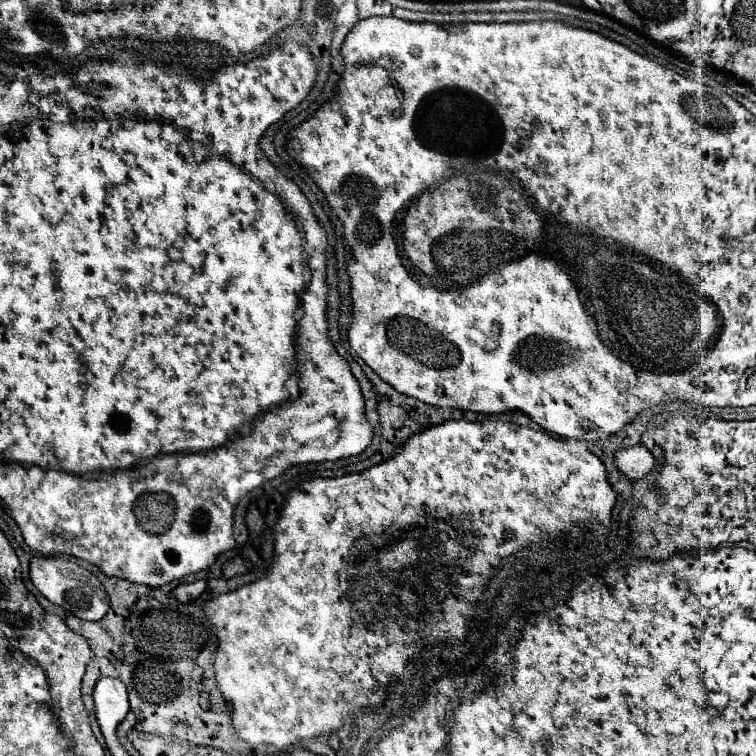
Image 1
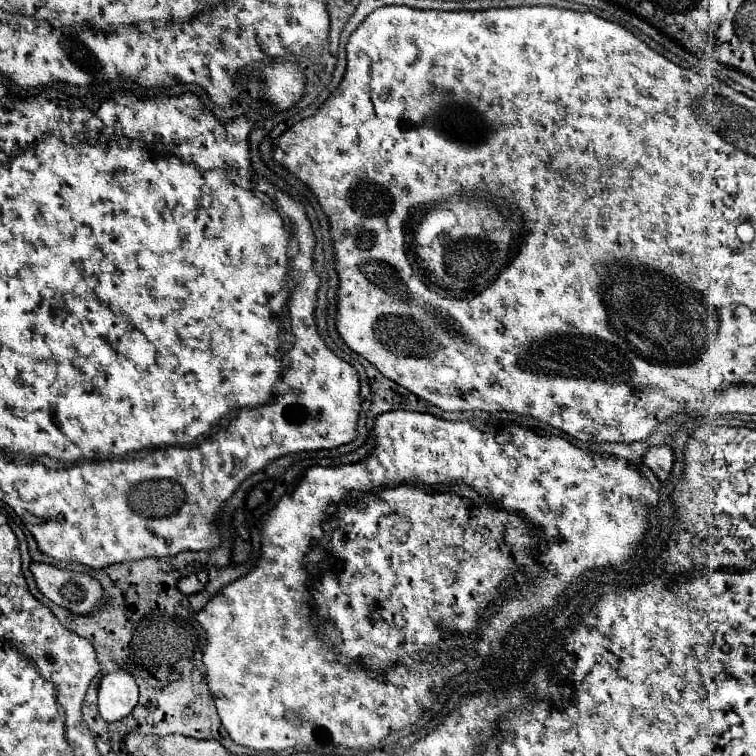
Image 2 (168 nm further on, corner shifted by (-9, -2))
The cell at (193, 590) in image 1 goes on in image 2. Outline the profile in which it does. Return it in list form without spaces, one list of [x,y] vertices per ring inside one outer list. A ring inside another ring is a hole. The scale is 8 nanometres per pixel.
[[[199,568],[197,572],[191,572],[187,576],[183,576],[179,582],[177,582],[177,588],[183,592],[183,594],[195,594],[199,590],[203,590],[207,584],[207,570]]]

